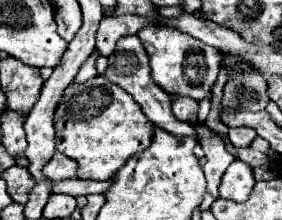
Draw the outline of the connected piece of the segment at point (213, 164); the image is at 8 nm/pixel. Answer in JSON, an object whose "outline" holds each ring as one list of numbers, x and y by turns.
{"outline":[[190,119,192,123,196,123,198,135,200,135,200,145,206,153,206,165,204,165,204,173,206,173,206,191,216,199,218,197,218,187,220,187,220,179,226,173,226,169,230,167,230,163,234,161,234,157,226,151,226,143,210,133,204,125,198,125,198,119]]}

